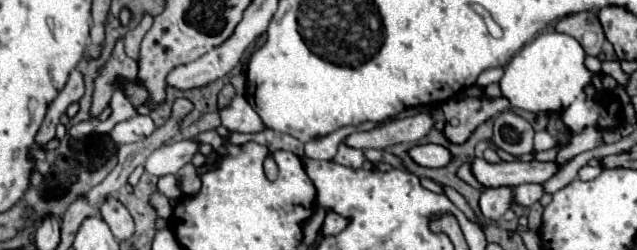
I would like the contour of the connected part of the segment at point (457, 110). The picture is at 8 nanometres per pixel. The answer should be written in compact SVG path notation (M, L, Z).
M504 97L498 99L462 99L462 101L446 101L442 105L446 125L444 125L444 137L450 143L466 143L472 131L488 121L490 117L496 117L498 113L510 109L510 103Z

